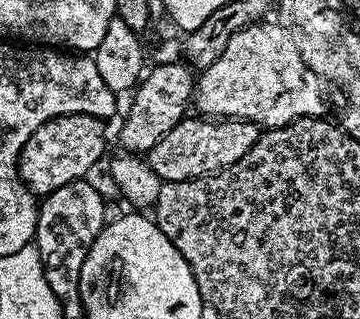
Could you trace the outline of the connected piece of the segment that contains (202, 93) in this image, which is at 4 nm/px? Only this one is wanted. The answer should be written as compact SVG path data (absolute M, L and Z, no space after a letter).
M262 20L235 32L223 56L219 56L219 60L215 60L215 64L206 70L200 71L195 82L195 106L202 110L198 110L202 115L214 120L243 118L262 128L290 126L300 118L320 118L326 113L325 94L321 86L323 79L307 65L303 56L299 56L299 48L295 48L295 40L291 40L289 33L276 21Z

